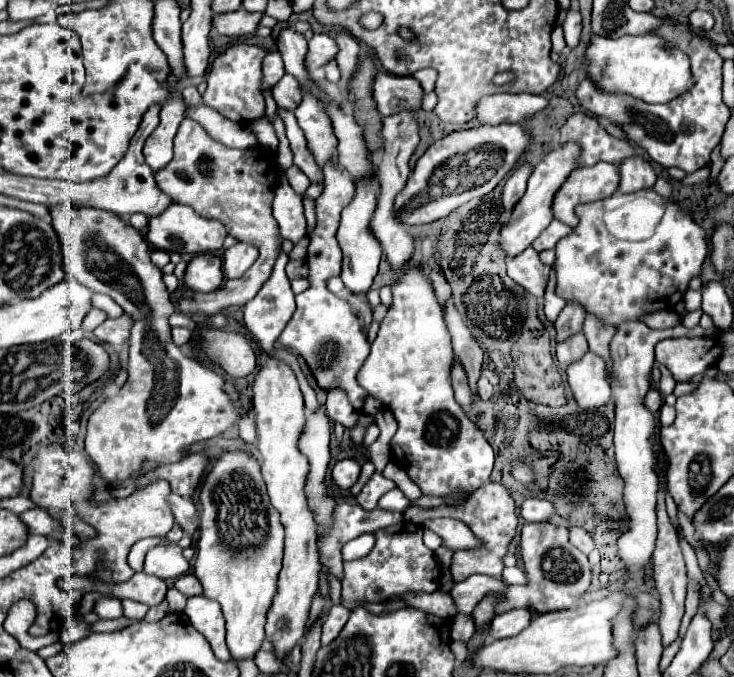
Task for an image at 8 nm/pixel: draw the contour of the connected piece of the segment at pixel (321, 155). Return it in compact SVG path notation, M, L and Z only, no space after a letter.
M304 94L304 100L294 110L298 126L304 130L308 146L318 162L324 166L336 152L336 136L332 132L332 122L324 112L324 102L316 94Z

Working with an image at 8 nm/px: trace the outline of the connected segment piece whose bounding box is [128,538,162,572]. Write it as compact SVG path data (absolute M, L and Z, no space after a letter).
M144 538L144 540L138 540L132 550L130 550L130 566L136 570L136 572L142 572L142 566L144 566L144 556L146 556L146 550L154 548L158 542L162 542L160 538Z

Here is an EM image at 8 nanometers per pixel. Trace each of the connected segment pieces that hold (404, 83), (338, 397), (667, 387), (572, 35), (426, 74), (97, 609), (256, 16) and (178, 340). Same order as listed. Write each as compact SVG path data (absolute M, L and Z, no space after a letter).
M376 72L372 82L372 98L382 116L396 114L398 110L406 110L406 106L414 106L414 110L422 104L422 90L418 90L418 82L412 76L394 76L390 72Z
M338 388L328 390L328 400L324 404L324 410L332 422L338 422L346 428L352 428L358 422L358 412L350 406L344 390Z
M660 366L660 372L662 372L662 378L660 378L660 386L658 386L658 390L660 390L660 394L662 394L662 396L668 396L668 394L672 394L672 390L674 390L676 382L674 382L672 374L664 370L664 366Z
M568 10L568 16L566 16L562 28L564 28L564 38L566 38L568 48L574 50L580 44L580 34L582 34L582 18L580 18L580 14L574 12L574 10Z
M426 68L426 70L418 70L418 72L414 74L414 78L420 82L422 90L428 94L428 92L432 92L432 90L434 90L434 82L436 82L436 70L430 70L430 68Z
M104 596L104 598L100 598L100 600L96 600L96 604L94 604L94 614L98 614L98 618L108 618L108 620L112 620L112 618L118 618L118 616L122 616L122 604L120 604L120 600L118 598L108 598L108 596Z
M244 8L236 10L236 12L228 12L228 14L218 14L214 18L214 28L218 30L218 34L222 36L246 36L246 34L254 34L260 18L264 14L260 12L248 12Z
M172 328L172 338L176 346L184 346L192 340L192 332L188 328Z

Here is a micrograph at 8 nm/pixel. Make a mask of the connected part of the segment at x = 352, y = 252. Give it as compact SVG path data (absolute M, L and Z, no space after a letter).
M376 176L370 178L370 182L362 182L362 186L356 186L356 196L350 202L350 206L346 206L346 210L342 212L342 222L338 228L338 242L340 242L340 248L344 252L344 264L342 264L340 278L342 278L344 286L360 298L364 298L366 292L370 290L374 276L378 272L380 256L382 256L382 248L378 246L378 242L374 242L374 238L370 238L370 230L366 230L366 226L370 224L370 218L374 214L376 194L378 194Z

